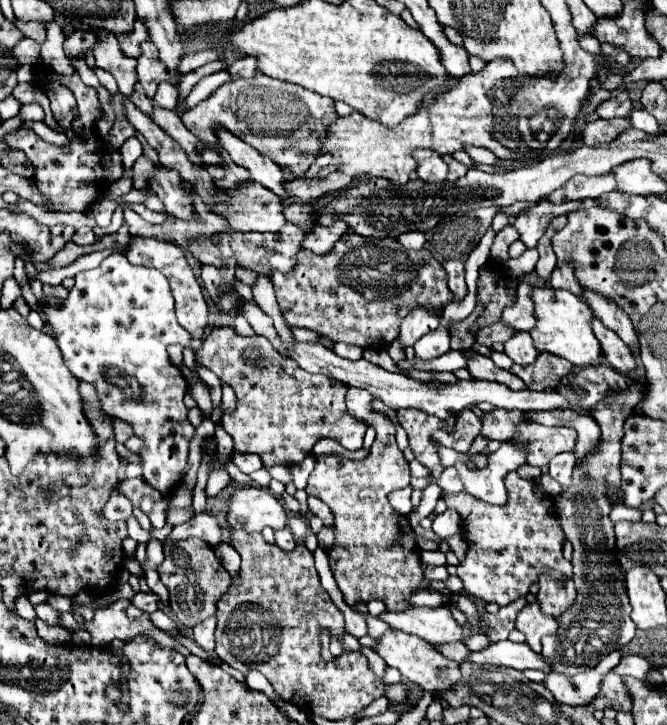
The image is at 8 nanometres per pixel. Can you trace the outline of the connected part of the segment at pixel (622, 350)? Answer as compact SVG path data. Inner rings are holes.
M599 320L593 322L593 330L595 330L595 336L601 342L603 356L607 360L607 364L613 366L621 374L631 374L637 366L635 366L635 356L629 350L629 346L625 346L619 340L619 336L613 330L607 330Z

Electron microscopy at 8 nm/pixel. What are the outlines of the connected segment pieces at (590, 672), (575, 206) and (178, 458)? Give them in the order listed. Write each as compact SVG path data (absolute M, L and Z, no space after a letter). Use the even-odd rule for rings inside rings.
M615 650L607 656L603 656L595 666L591 666L585 672L575 674L571 678L551 672L551 674L547 674L543 684L547 690L551 690L551 694L555 696L557 702L569 704L569 706L585 706L585 704L589 704L589 700L593 700L597 696L603 674L607 674L613 666L617 666L619 660L621 660L621 652Z
M595 198L571 200L571 202L563 202L559 206L553 206L547 200L539 200L537 206L531 206L527 212L515 216L513 226L517 228L517 232L519 232L521 240L525 242L525 246L527 248L535 248L553 216L569 214L569 212L575 212L575 210L581 210L581 208L591 208L595 204L597 204Z
M115 252L107 256L99 268L79 272L75 276L75 286L69 288L65 300L43 292L43 302L39 302L39 308L47 318L47 326L51 328L53 338L63 352L65 364L75 378L91 382L101 396L103 410L113 418L129 422L135 428L135 434L145 440L145 448L139 452L143 460L143 478L161 494L173 494L187 464L189 442L193 440L195 428L189 422L183 404L187 382L177 366L171 364L165 350L169 344L185 342L187 348L191 344L191 334L175 318L173 296L167 278L155 268L135 266L125 254Z

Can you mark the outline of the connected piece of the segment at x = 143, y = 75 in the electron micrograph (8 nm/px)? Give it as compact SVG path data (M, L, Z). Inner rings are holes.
M143 42L141 44L141 56L137 58L137 76L139 76L139 84L143 88L143 92L153 98L157 84L169 82L169 76L165 74L165 64L159 60L157 56L157 48L153 42Z

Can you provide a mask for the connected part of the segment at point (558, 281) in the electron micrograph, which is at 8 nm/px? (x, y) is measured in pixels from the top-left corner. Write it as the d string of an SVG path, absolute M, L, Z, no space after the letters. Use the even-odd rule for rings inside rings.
M559 266L557 270L553 270L551 274L551 280L549 280L549 286L553 290L571 290L573 294L583 294L583 288L577 284L575 276L573 276L573 268L571 266Z

